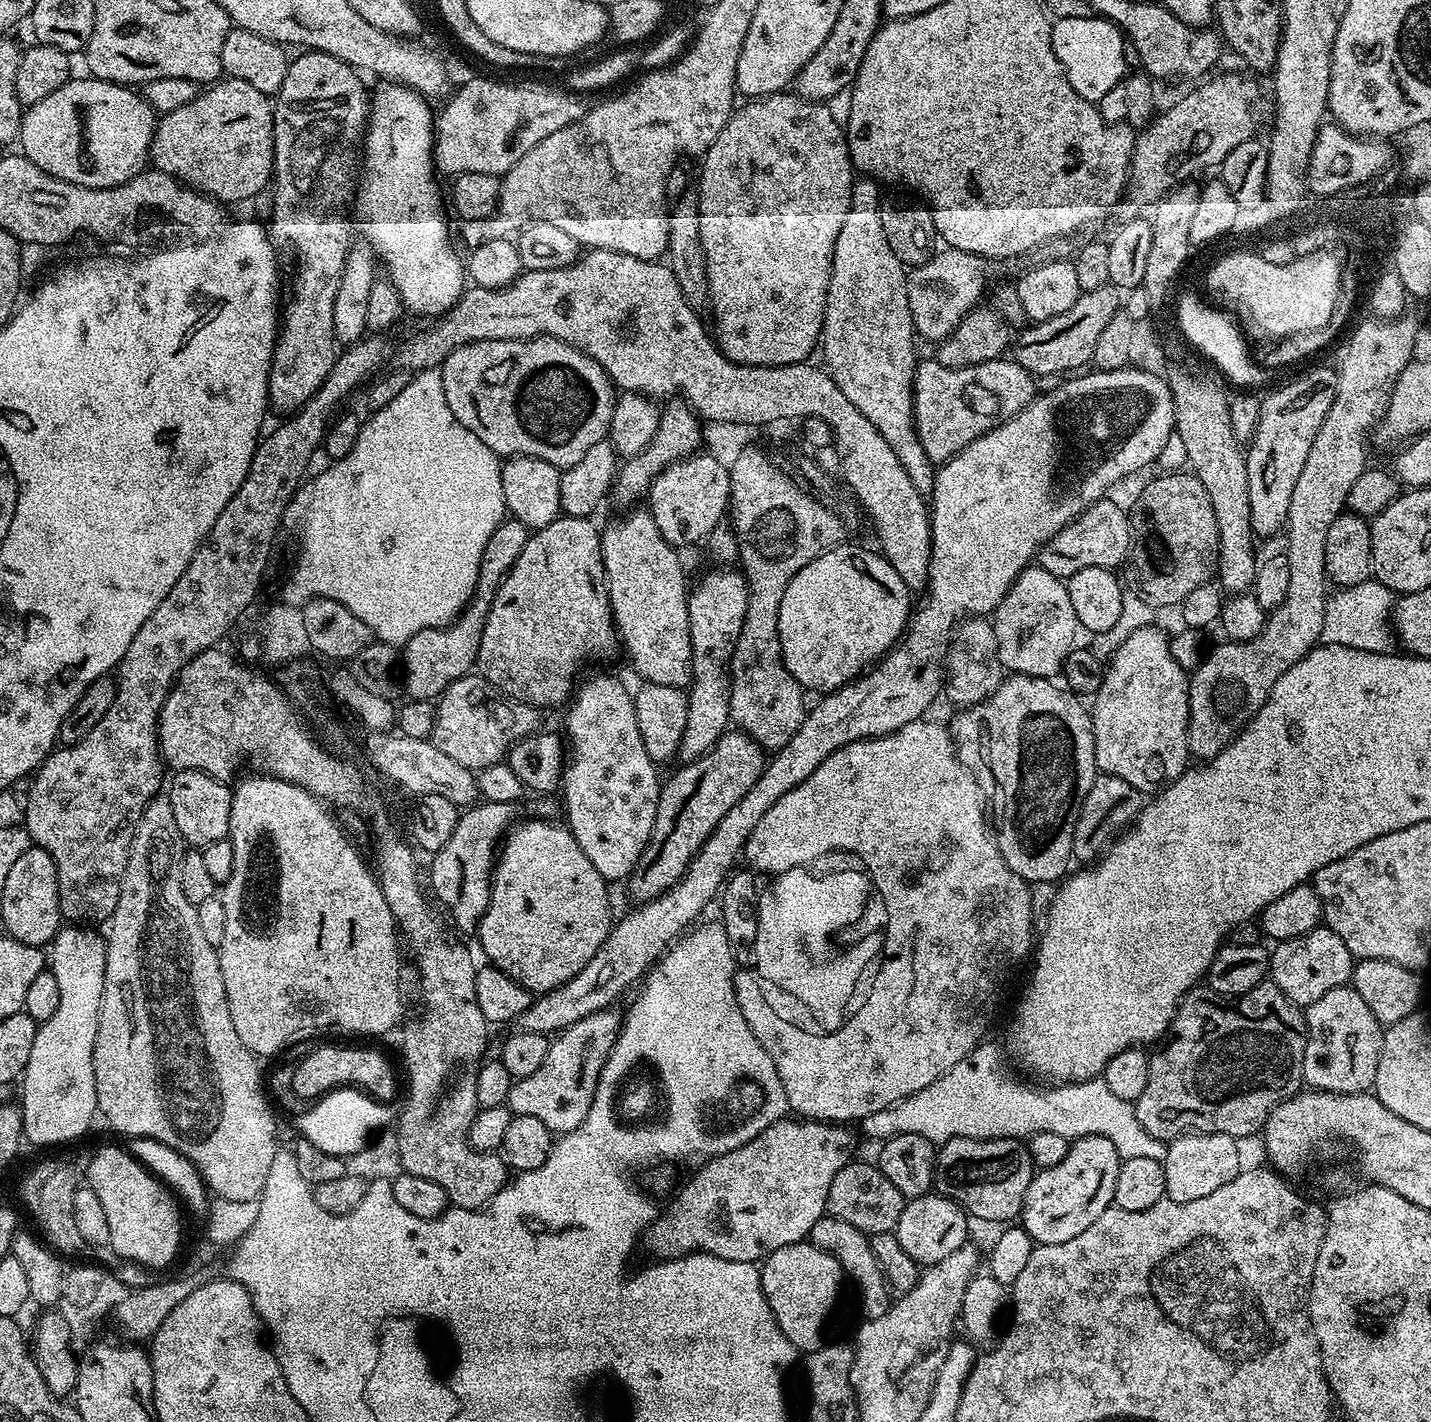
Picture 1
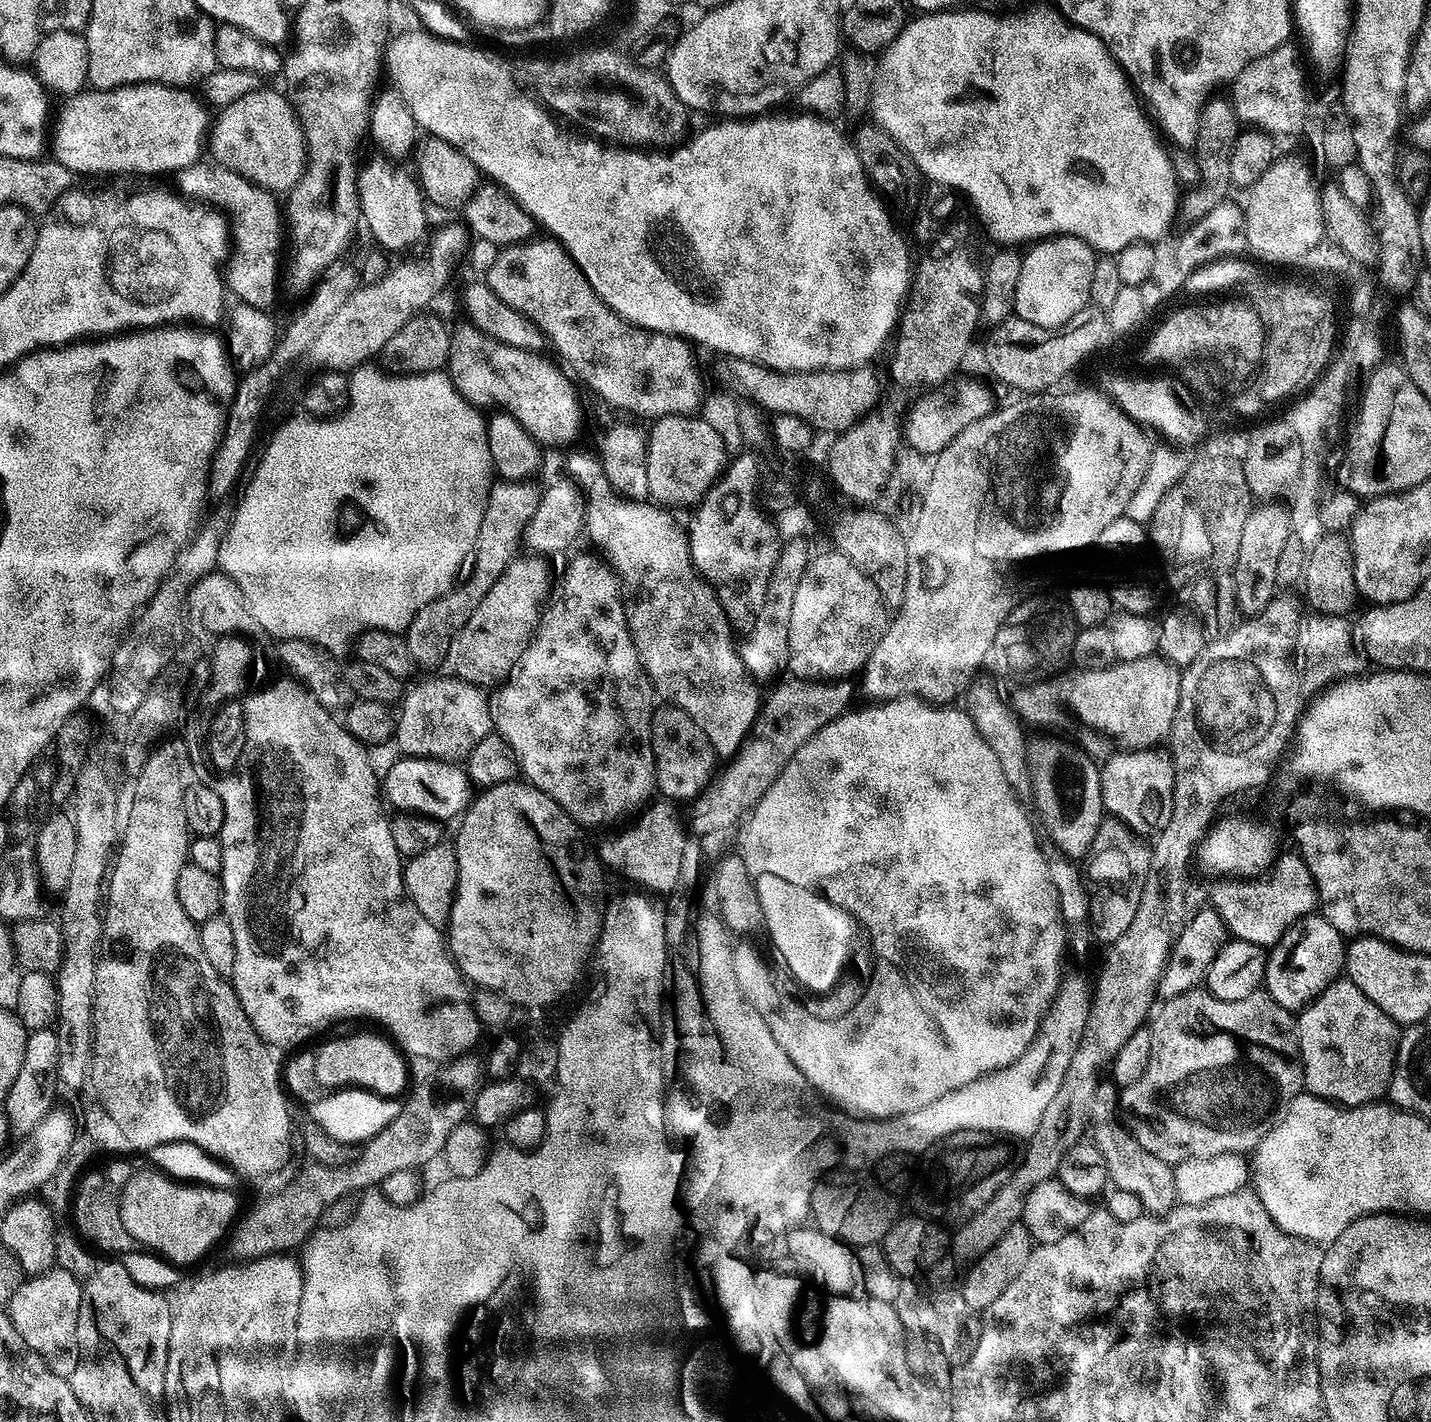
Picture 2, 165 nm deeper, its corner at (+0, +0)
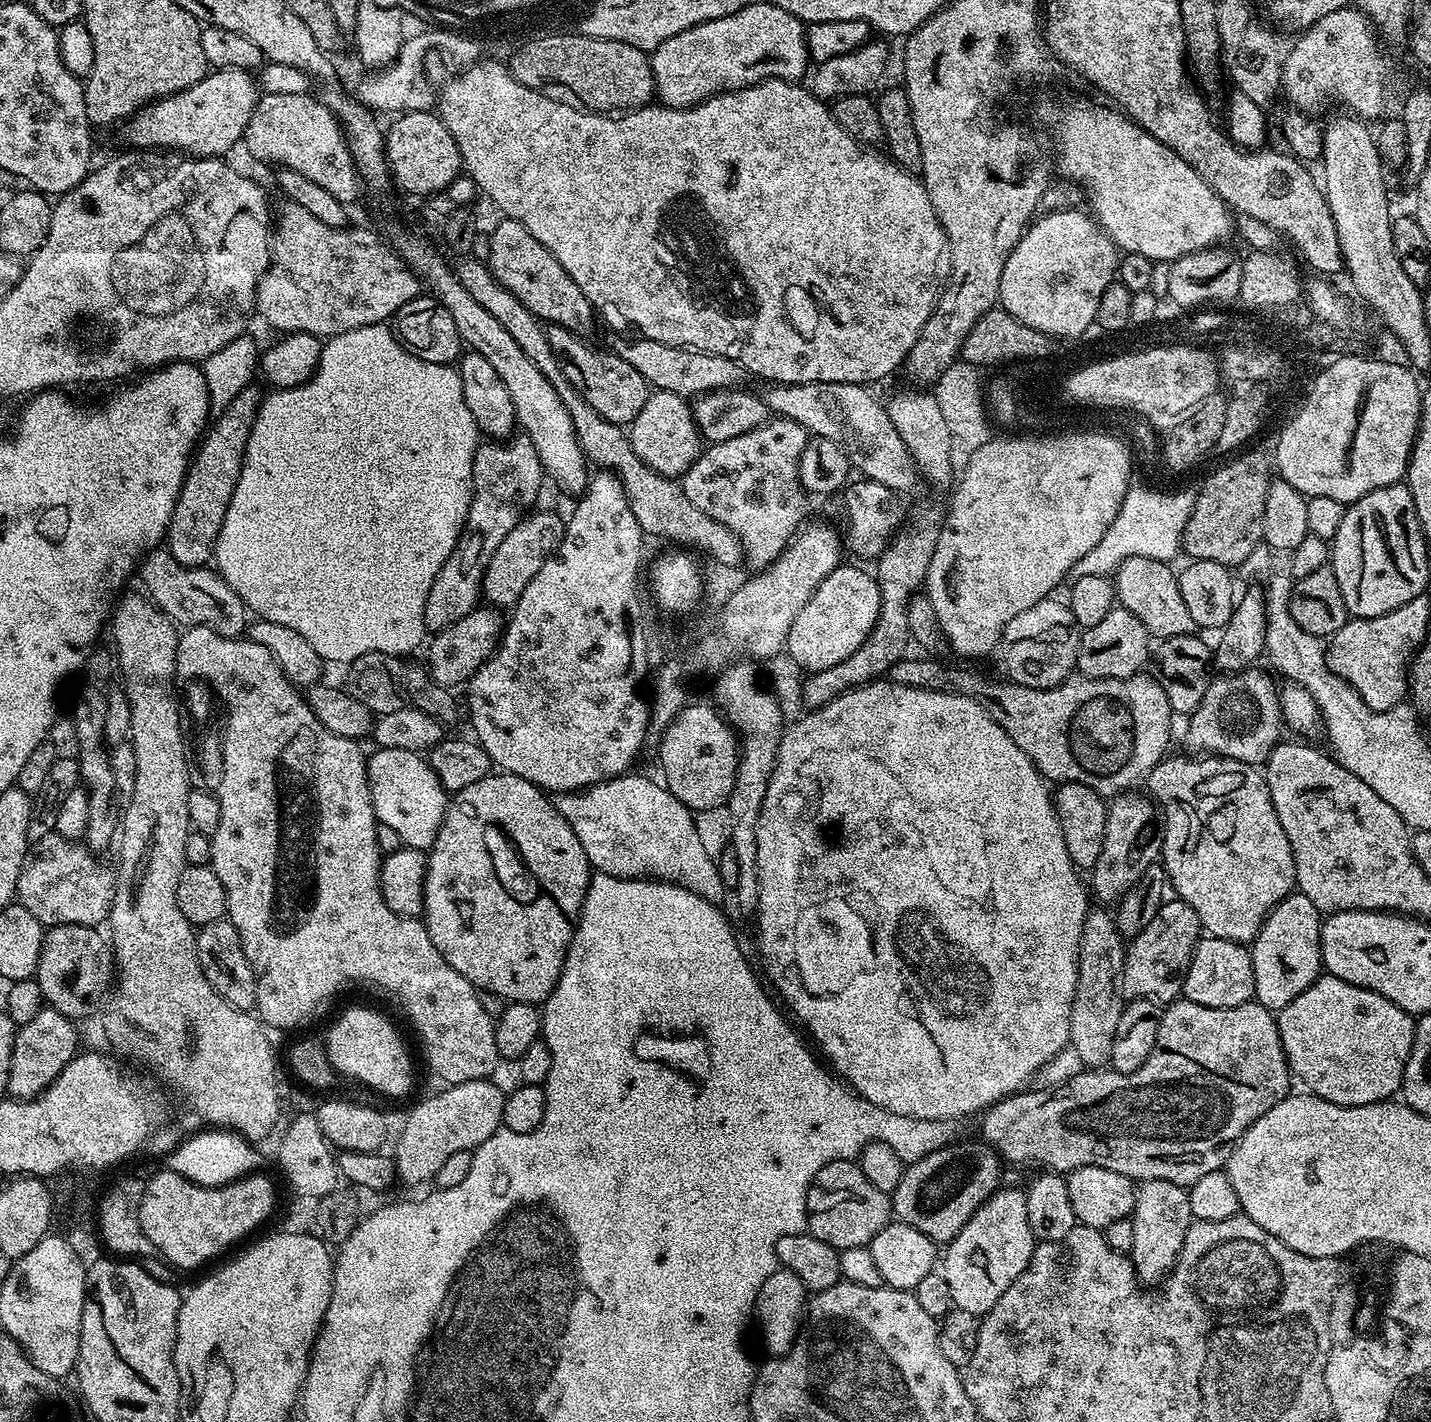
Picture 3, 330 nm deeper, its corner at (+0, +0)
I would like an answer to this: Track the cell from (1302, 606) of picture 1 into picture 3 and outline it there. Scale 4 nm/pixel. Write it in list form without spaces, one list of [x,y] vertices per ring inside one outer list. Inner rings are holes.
[[[1260,666],[1242,672],[1220,674],[1209,683],[1202,702],[1187,717],[1188,744],[1196,754],[1225,756],[1238,762],[1263,765],[1277,744],[1281,743],[1280,694]]]

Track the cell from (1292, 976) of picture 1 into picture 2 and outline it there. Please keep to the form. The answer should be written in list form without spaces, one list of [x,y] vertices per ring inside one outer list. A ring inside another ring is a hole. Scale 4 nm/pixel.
[[[1319,914],[1304,916],[1277,944],[1272,945],[1268,952],[1268,965],[1266,966],[1263,987],[1272,995],[1274,1002],[1278,1002],[1278,1006],[1289,1010],[1303,1009],[1305,1004],[1312,1003],[1318,994],[1322,994],[1322,990],[1326,990],[1326,986],[1341,979],[1344,972],[1345,951],[1345,937],[1341,936],[1338,930],[1334,930],[1334,926],[1330,926],[1330,922],[1326,922],[1324,916]]]

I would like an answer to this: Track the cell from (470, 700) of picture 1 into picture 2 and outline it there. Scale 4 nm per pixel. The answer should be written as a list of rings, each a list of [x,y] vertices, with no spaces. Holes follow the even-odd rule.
[[[432,674],[429,680],[424,680],[421,684],[416,684],[407,689],[402,697],[402,703],[398,708],[398,719],[396,722],[396,735],[394,737],[394,744],[401,748],[405,757],[420,756],[423,760],[451,760],[453,762],[467,761],[468,755],[474,746],[478,746],[478,742],[482,742],[482,738],[486,738],[486,734],[494,731],[494,708],[490,703],[490,696],[487,696],[485,689],[478,684],[471,684],[465,680],[459,680],[455,674],[447,674],[448,676],[436,676],[440,674]]]

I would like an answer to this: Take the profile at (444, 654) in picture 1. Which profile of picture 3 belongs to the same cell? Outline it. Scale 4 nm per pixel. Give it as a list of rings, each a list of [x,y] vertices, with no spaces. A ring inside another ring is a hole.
[[[513,434],[506,440],[484,443],[477,447],[474,454],[472,501],[464,529],[450,558],[446,558],[442,570],[438,570],[438,578],[434,578],[434,586],[430,586],[430,594],[426,598],[426,614],[424,615],[426,629],[432,634],[454,626],[454,622],[466,618],[466,614],[470,614],[481,603],[484,575],[490,558],[494,558],[494,550],[498,550],[498,546],[502,546],[502,538],[506,538],[506,534],[510,534],[510,530],[514,530],[514,526],[518,526],[529,509],[533,507],[531,504],[540,496],[540,483],[546,480],[544,467],[538,458],[538,450],[534,450],[534,442],[530,442],[528,436]]]

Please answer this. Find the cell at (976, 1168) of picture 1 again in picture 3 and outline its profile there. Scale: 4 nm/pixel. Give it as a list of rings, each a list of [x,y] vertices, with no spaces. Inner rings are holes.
[[[953,1142],[926,1154],[918,1162],[907,1165],[902,1182],[890,1193],[895,1219],[922,1230],[938,1246],[947,1246],[960,1233],[962,1226],[1001,1187],[1000,1153],[990,1144]]]

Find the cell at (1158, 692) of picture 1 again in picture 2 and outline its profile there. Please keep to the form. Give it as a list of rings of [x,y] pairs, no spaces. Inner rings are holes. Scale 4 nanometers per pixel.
[[[1155,747],[1137,748],[1135,750],[1116,750],[1100,768],[1100,789],[1104,811],[1109,817],[1123,821],[1135,832],[1155,834],[1170,822],[1170,810],[1174,806],[1174,766],[1167,751],[1158,751]]]

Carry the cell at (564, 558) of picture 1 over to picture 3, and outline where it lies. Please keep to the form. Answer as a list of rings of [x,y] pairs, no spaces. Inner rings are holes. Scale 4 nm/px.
[[[477,606],[466,618],[454,622],[454,626],[444,628],[431,637],[426,667],[430,675],[444,688],[455,689],[456,684],[467,685],[473,674],[491,658],[500,642],[505,621],[501,613],[492,606]]]

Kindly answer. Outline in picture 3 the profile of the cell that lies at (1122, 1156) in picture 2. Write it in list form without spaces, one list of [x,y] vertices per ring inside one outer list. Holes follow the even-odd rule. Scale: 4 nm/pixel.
[[[1139,1181],[1136,1204],[1132,1207],[1130,1219],[1134,1226],[1134,1246],[1130,1259],[1136,1268],[1136,1279],[1144,1286],[1155,1285],[1163,1281],[1175,1266],[1182,1250],[1182,1242],[1186,1238],[1186,1230],[1194,1222],[1188,1193],[1174,1182]]]

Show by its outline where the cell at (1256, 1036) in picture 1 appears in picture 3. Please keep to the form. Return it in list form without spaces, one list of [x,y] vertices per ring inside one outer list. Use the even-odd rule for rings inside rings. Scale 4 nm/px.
[[[1177,998],[1161,1011],[1158,1038],[1154,1042],[1154,1050],[1150,1050],[1150,1058],[1146,1058],[1146,1062],[1142,1066],[1138,1066],[1138,1070],[1134,1070],[1130,1074],[1111,1070],[1083,1070],[1074,1078],[1067,1080],[1065,1084],[1058,1084],[1051,1090],[1035,1090],[1036,1092],[1021,1090],[1011,1096],[1005,1096],[1003,1100],[992,1105],[983,1113],[984,1121],[980,1124],[980,1132],[984,1135],[981,1136],[983,1143],[992,1145],[1000,1153],[1001,1161],[1007,1163],[1009,1160],[1012,1164],[1041,1164],[1041,1169],[1051,1170],[1057,1174],[1067,1174],[1101,1160],[1105,1168],[1114,1170],[1133,1182],[1165,1180],[1187,1189],[1194,1182],[1198,1182],[1198,1178],[1202,1178],[1202,1174],[1218,1172],[1225,1167],[1229,1153],[1228,1147],[1235,1145],[1240,1135],[1251,1124],[1258,1122],[1258,1118],[1262,1118],[1262,1114],[1266,1114],[1266,1110],[1270,1110],[1279,1100],[1289,1095],[1288,1080],[1290,1081],[1288,1059],[1276,1025],[1276,1016],[1269,1009],[1263,1008],[1261,1004],[1255,1002],[1233,1008],[1215,1008]]]

